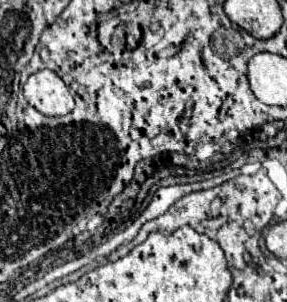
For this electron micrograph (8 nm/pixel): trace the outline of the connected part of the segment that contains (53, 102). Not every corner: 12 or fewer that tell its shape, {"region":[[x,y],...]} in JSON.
{"region":[[49,69],[23,85],[31,107],[47,117],[73,111],[67,85]]}

